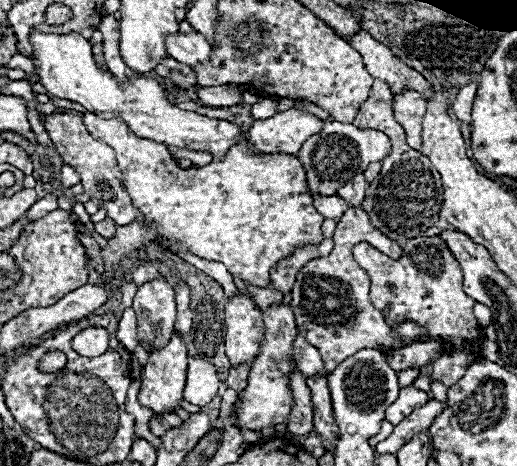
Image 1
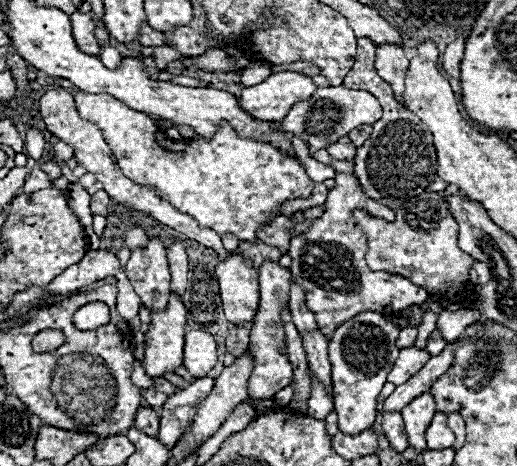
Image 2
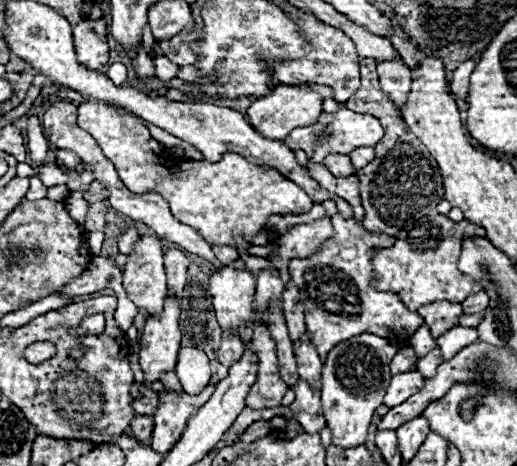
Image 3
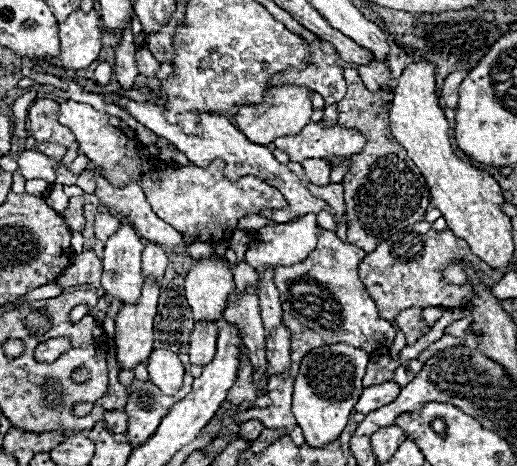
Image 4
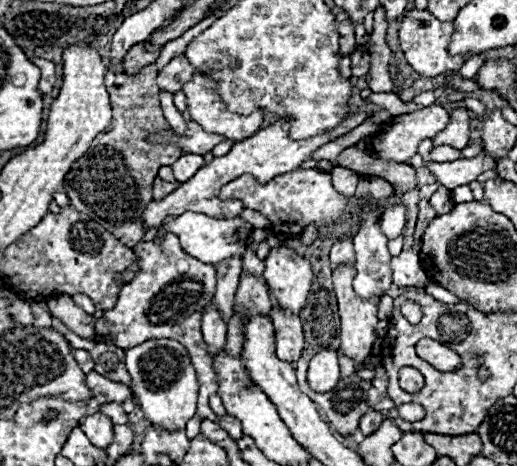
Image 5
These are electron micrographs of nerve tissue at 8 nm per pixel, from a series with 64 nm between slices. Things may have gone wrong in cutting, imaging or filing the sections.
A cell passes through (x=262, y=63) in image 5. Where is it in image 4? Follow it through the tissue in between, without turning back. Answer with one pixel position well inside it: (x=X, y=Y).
(x=224, y=54)

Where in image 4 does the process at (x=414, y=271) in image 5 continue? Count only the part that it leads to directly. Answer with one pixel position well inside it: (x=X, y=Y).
(x=85, y=270)

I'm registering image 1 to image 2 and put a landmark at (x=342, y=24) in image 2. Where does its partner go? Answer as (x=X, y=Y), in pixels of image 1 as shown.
(x=357, y=61)

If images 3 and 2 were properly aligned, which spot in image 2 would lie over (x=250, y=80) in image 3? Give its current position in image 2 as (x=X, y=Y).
(x=245, y=63)

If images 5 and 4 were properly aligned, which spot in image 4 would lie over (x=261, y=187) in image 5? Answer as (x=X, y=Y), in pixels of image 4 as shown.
(x=237, y=190)

